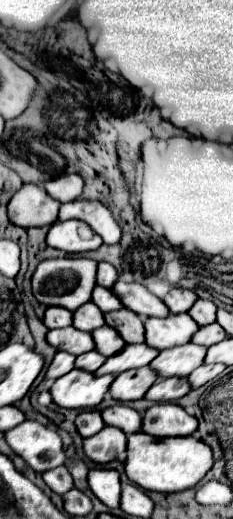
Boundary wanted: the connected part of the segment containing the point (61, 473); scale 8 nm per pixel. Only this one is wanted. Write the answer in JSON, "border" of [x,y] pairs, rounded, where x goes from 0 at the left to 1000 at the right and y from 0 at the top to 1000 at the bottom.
{"border":[[[275,896],[180,911],[180,923],[189,923],[189,931],[197,931],[232,950],[249,950],[249,954],[275,954],[275,946],[309,942],[309,915],[292,911],[292,904],[283,904]]]}

